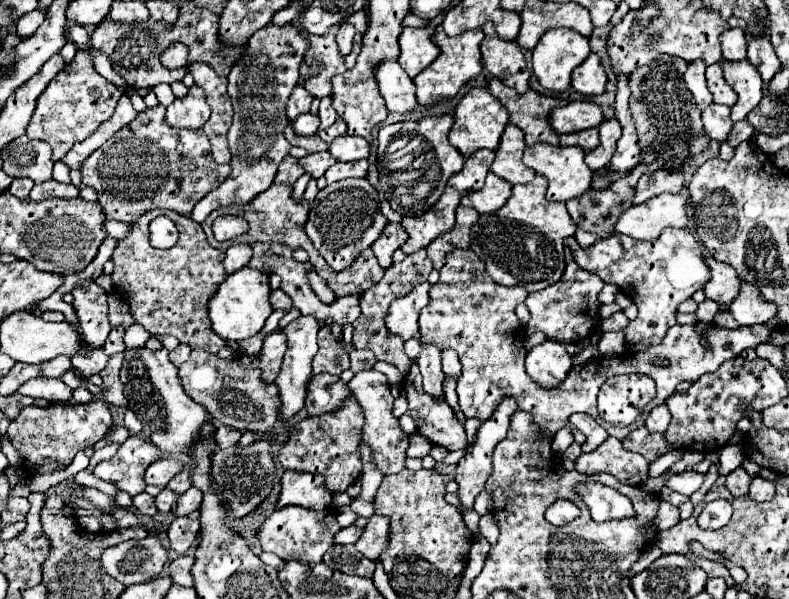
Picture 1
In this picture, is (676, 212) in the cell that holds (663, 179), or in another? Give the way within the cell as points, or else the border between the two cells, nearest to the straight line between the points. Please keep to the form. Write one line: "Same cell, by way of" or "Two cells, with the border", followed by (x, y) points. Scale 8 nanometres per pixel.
Two cells, with the border (635, 205), (643, 204), (644, 202), (650, 200), (650, 198), (655, 198), (656, 196), (663, 194), (664, 192), (671, 192), (672, 194), (680, 193)

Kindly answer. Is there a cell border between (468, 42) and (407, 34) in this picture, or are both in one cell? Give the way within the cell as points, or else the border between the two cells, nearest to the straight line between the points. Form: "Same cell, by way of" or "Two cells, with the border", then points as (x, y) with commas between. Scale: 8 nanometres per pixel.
Two cells, with the border (413, 79), (440, 55), (440, 48), (433, 41), (435, 28)

